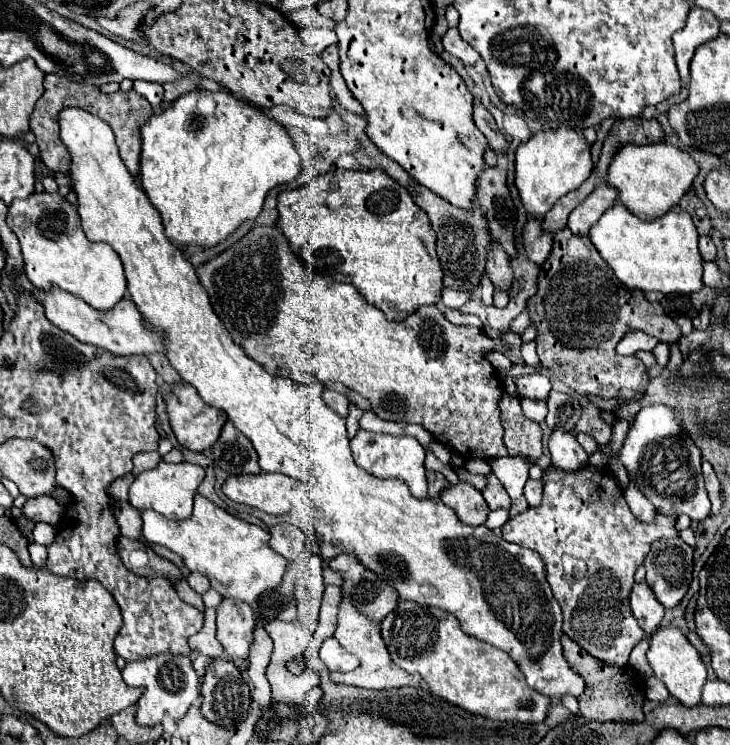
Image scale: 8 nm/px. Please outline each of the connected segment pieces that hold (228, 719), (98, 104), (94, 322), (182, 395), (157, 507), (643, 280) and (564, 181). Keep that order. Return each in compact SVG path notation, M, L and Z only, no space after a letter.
M216 659L206 669L206 675L200 685L200 695L202 695L200 711L208 721L212 721L224 729L236 729L242 721L246 721L246 715L250 709L250 687L242 679L242 673L236 669L236 665L232 661Z
M50 73L50 75L44 77L44 93L36 101L36 107L34 107L32 115L30 115L30 131L36 135L36 143L40 147L42 163L50 171L68 175L68 171L70 171L70 155L68 155L68 149L64 149L64 143L60 141L60 125L58 125L58 113L64 107L80 107L80 109L100 117L102 121L106 121L112 127L114 135L116 135L116 145L118 145L118 151L120 151L120 157L122 157L124 165L128 167L132 177L138 179L138 175L140 175L140 143L142 143L140 125L144 125L152 115L152 105L142 95L138 95L136 91L102 93L94 85L70 81L68 77L60 77L56 73Z
M50 287L48 291L34 291L30 295L36 297L36 301L40 301L40 305L44 305L44 315L48 317L50 323L54 323L62 331L74 335L82 343L100 345L100 347L112 351L114 355L164 353L162 337L156 335L156 333L152 335L152 331L148 331L142 325L142 315L140 315L140 311L136 309L136 305L130 299L122 299L112 311L100 313L100 311L88 307L84 301L76 299L74 295L58 291L58 287Z
M180 381L170 387L172 387L172 391L170 391L170 395L164 393L164 401L166 401L166 413L170 419L170 427L178 439L178 443L190 451L210 449L212 443L218 439L220 429L228 421L228 417L224 415L224 411L216 411L216 407L206 405L192 385Z
M160 461L154 469L140 473L134 483L130 485L130 505L138 511L146 511L152 509L160 515L164 515L166 519L188 519L192 515L192 499L196 495L198 485L204 479L204 469L200 465L192 465L192 463L164 463Z
M624 205L610 207L590 229L590 239L610 265L614 275L628 287L640 291L696 293L702 289L702 255L698 249L698 231L692 217L682 211L668 211L654 221L642 221Z
M570 127L538 131L516 149L516 187L532 217L544 217L560 197L578 189L590 177L592 169L594 161L590 155L590 143Z

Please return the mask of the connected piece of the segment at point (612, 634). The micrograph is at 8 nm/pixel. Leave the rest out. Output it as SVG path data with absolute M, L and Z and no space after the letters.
M550 465L542 481L542 505L508 519L502 537L542 555L548 583L564 613L564 633L596 659L622 667L628 663L632 647L644 639L628 603L634 573L648 555L652 541L678 537L676 517L658 511L652 523L638 521L606 465L586 465L580 471L560 471Z

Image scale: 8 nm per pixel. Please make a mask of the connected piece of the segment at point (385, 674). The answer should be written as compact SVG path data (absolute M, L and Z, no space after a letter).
M342 597L342 601L340 601L338 627L336 627L336 631L334 631L334 637L340 641L340 645L342 645L346 651L350 651L352 655L356 655L356 657L360 659L360 667L354 669L354 671L350 671L350 673L332 673L332 671L328 671L330 681L342 683L342 685L364 687L364 689L394 689L394 687L406 687L406 685L408 685L408 687L420 687L420 675L416 675L416 673L406 673L402 667L398 667L398 665L390 659L390 653L388 653L388 649L386 649L386 645L384 645L382 635L380 635L380 623L376 623L376 621L372 621L372 619L360 615L360 611L356 611L356 607L354 607L352 603L348 603L348 599L344 599L344 597Z

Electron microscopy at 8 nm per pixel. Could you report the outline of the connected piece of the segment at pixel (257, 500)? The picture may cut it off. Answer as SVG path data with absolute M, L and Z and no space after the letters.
M258 473L258 475L232 475L222 485L226 497L236 503L246 503L260 511L282 515L290 511L288 493L296 481L282 473Z

